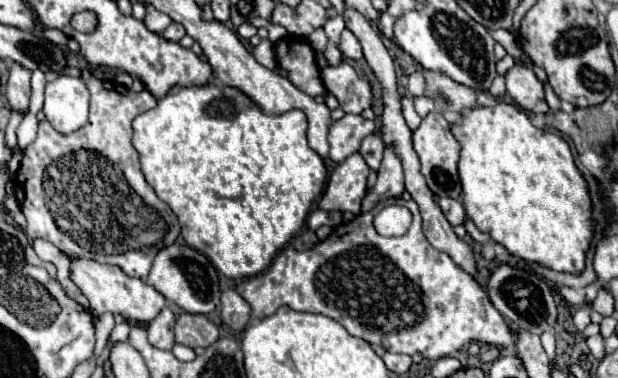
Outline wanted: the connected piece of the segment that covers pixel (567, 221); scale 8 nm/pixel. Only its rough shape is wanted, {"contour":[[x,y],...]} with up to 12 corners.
{"contour":[[475,108],[463,204],[511,256],[579,276],[595,228],[569,144]]}

